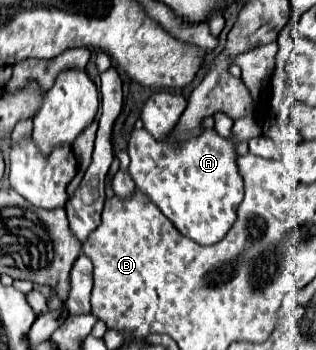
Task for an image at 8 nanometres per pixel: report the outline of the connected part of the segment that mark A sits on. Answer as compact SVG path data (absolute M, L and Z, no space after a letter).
M245 116L235 120L233 128L231 128L231 138L221 136L215 128L201 128L201 132L197 134L197 138L187 138L185 142L175 140L173 132L163 138L163 140L155 140L145 128L141 130L133 130L131 138L129 138L129 174L137 186L139 192L143 192L145 196L149 196L149 200L153 204L157 204L163 214L173 222L173 226L187 238L199 242L199 244L215 244L219 242L229 228L235 222L235 212L237 206L243 200L243 178L237 170L237 144L243 140L251 140L255 136L261 134L261 126L255 122L253 116Z

